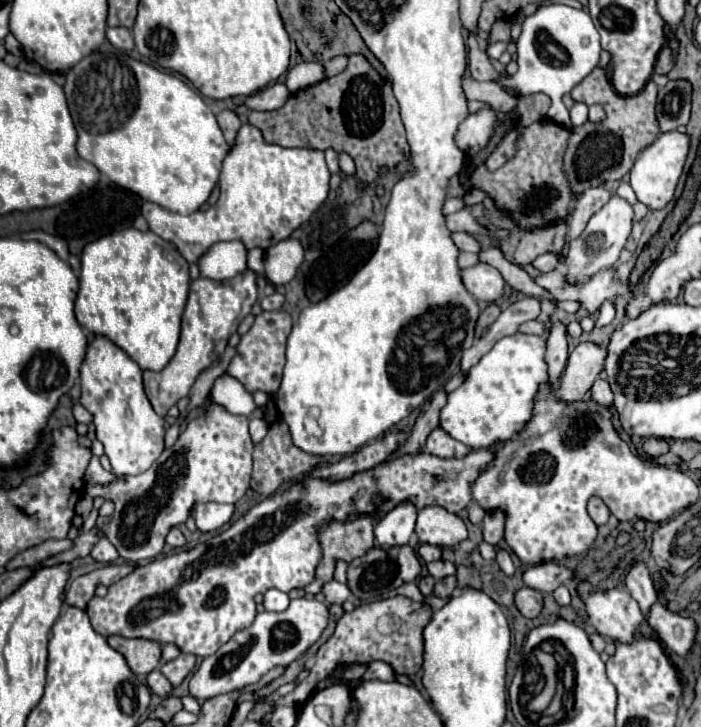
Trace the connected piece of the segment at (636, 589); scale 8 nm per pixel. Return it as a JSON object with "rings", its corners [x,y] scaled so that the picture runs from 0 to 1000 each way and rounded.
{"rings":[[[917,773],[903,776],[903,781],[897,784],[897,790],[892,795],[892,803],[894,803],[897,817],[912,828],[917,845],[926,847],[926,836],[937,828],[937,812],[932,806],[923,779]]]}

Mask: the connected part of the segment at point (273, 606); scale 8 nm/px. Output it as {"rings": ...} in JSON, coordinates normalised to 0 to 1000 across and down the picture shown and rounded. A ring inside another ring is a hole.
{"rings":[[[381,812],[375,817],[375,834],[378,839],[389,839],[389,842],[404,842],[412,834],[412,820],[401,812]]]}

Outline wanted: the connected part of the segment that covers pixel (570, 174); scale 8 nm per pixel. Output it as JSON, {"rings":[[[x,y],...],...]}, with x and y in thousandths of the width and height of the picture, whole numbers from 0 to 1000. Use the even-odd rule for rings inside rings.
{"rings":[[[849,94],[829,116],[815,124],[820,140],[857,143],[863,165],[835,168],[812,176],[812,198],[803,217],[803,239],[809,242],[812,261],[817,270],[829,270],[835,261],[857,256],[863,250],[886,248],[903,231],[909,215],[940,187],[940,168],[934,157],[937,118],[926,113],[909,132],[883,132],[866,110],[860,94]]]}

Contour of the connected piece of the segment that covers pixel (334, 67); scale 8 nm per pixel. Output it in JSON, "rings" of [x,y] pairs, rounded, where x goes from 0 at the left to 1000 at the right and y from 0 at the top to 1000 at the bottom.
{"rings":[[[481,77],[481,80],[472,80],[472,83],[461,85],[461,94],[464,94],[466,105],[478,105],[478,102],[489,99],[492,91],[495,91],[495,77]]]}

